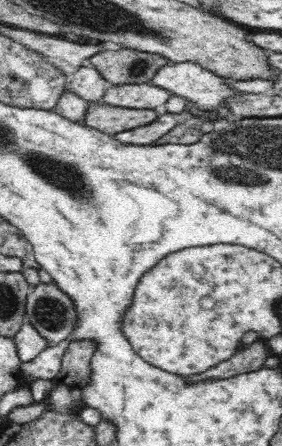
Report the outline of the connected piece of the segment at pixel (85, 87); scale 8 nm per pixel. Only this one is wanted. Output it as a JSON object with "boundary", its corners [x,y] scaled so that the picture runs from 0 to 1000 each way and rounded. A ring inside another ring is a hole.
{"boundary":[[[284,148],[259,170],[241,170],[234,200],[262,204],[319,233],[340,233],[376,211],[383,195],[397,191],[340,150]]]}

